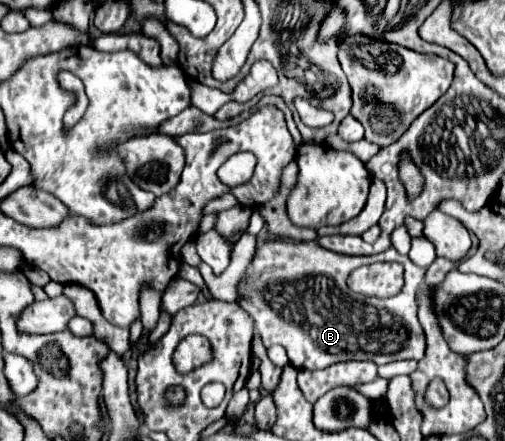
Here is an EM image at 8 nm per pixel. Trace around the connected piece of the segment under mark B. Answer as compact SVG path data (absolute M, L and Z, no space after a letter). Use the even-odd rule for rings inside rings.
M318 239L266 241L258 247L238 291L240 305L254 319L264 347L282 345L296 369L326 369L350 359L386 365L400 359L422 359L426 351L426 337L416 315L416 293L424 275L426 269L414 265L408 255L400 255L394 247L378 255L346 257L322 249ZM376 261L400 261L406 267L406 293L378 299L348 289L348 275L356 267Z

